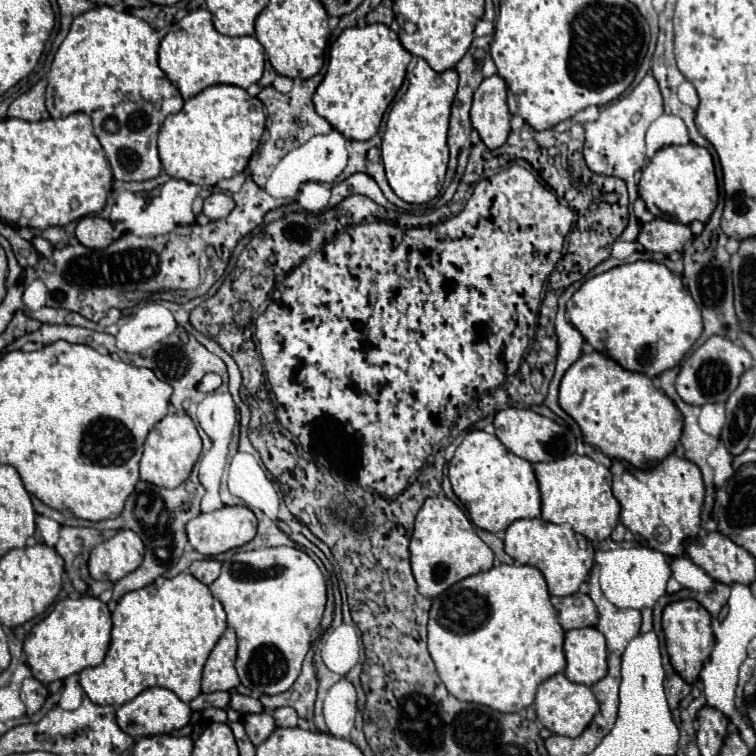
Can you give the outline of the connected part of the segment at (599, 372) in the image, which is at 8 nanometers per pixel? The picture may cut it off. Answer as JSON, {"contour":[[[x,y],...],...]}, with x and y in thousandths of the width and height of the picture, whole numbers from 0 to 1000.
{"contour":[[[786,464],[770,470],[743,499],[741,538],[765,560],[772,583],[791,591],[810,610],[820,607],[841,620],[876,612],[899,583],[899,544],[854,496],[823,488],[815,478]]]}

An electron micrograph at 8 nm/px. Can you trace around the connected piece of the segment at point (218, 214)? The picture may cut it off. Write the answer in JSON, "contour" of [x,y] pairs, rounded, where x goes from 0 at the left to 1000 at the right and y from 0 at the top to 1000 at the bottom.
{"contour":[[[280,255],[275,263],[270,263],[267,282],[275,290],[294,290],[310,276],[310,263],[299,255]]]}

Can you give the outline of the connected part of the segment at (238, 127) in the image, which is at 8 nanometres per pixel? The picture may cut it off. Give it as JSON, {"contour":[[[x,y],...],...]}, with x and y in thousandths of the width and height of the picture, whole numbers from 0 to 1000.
{"contour":[[[280,112],[243,134],[243,142],[222,152],[209,179],[209,200],[217,226],[230,237],[283,247],[320,229],[344,192],[352,171],[349,139],[312,112]]]}

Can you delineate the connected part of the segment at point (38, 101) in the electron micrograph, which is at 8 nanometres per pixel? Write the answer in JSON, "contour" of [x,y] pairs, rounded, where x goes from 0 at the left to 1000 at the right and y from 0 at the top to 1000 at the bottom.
{"contour":[[[61,104],[50,107],[40,120],[26,126],[11,144],[11,155],[24,155],[32,160],[56,160],[63,157],[63,147],[58,139]]]}

